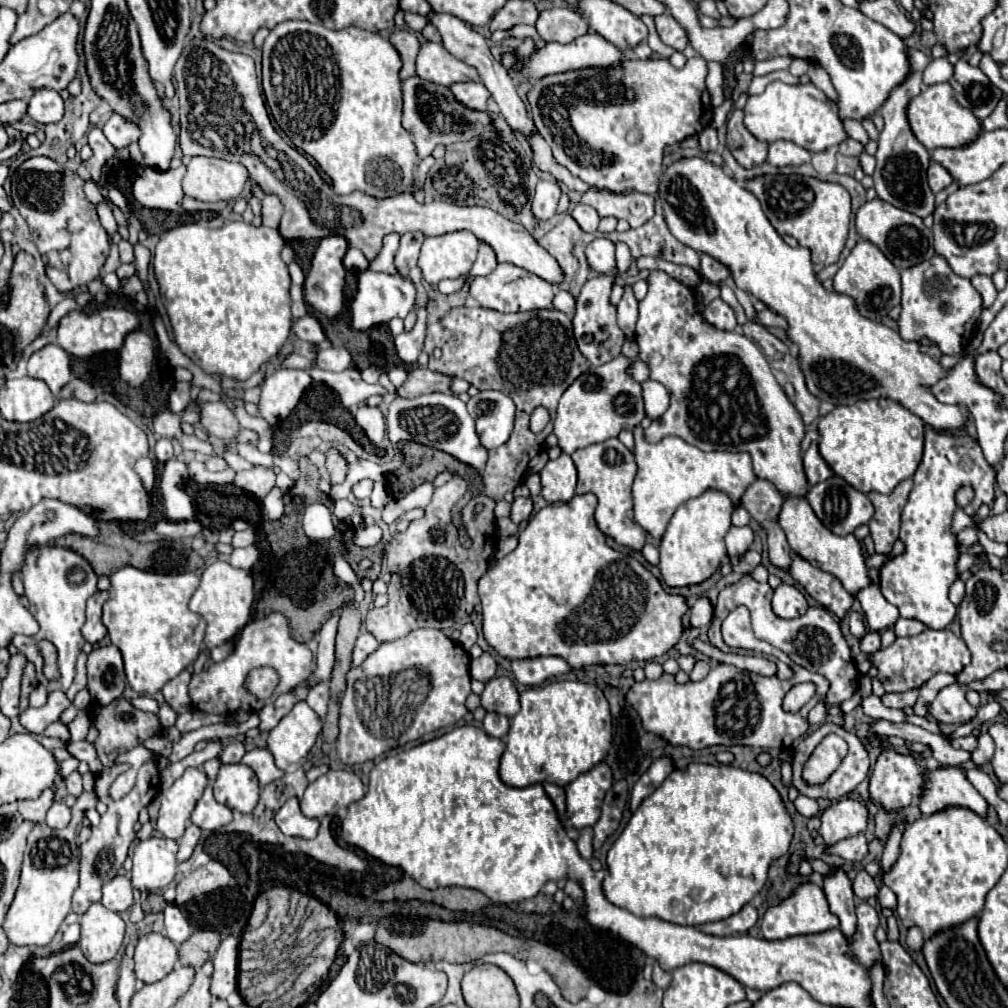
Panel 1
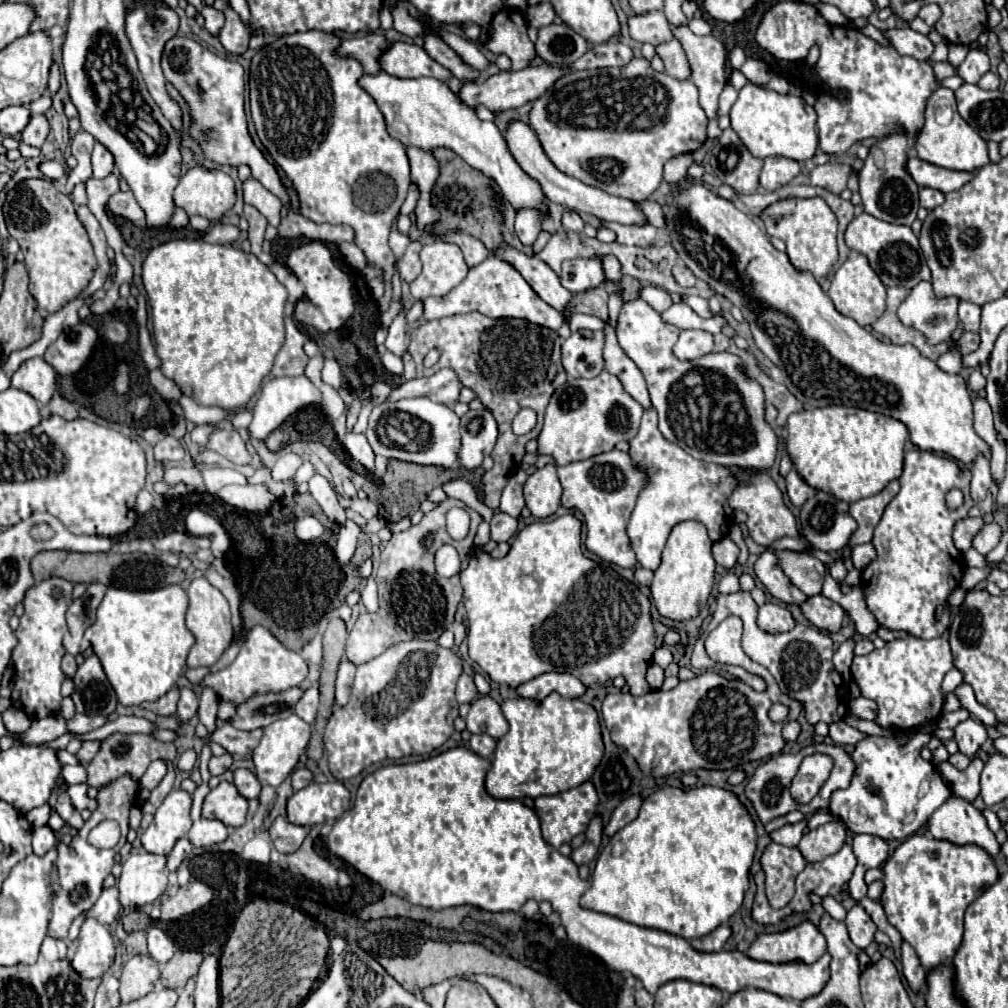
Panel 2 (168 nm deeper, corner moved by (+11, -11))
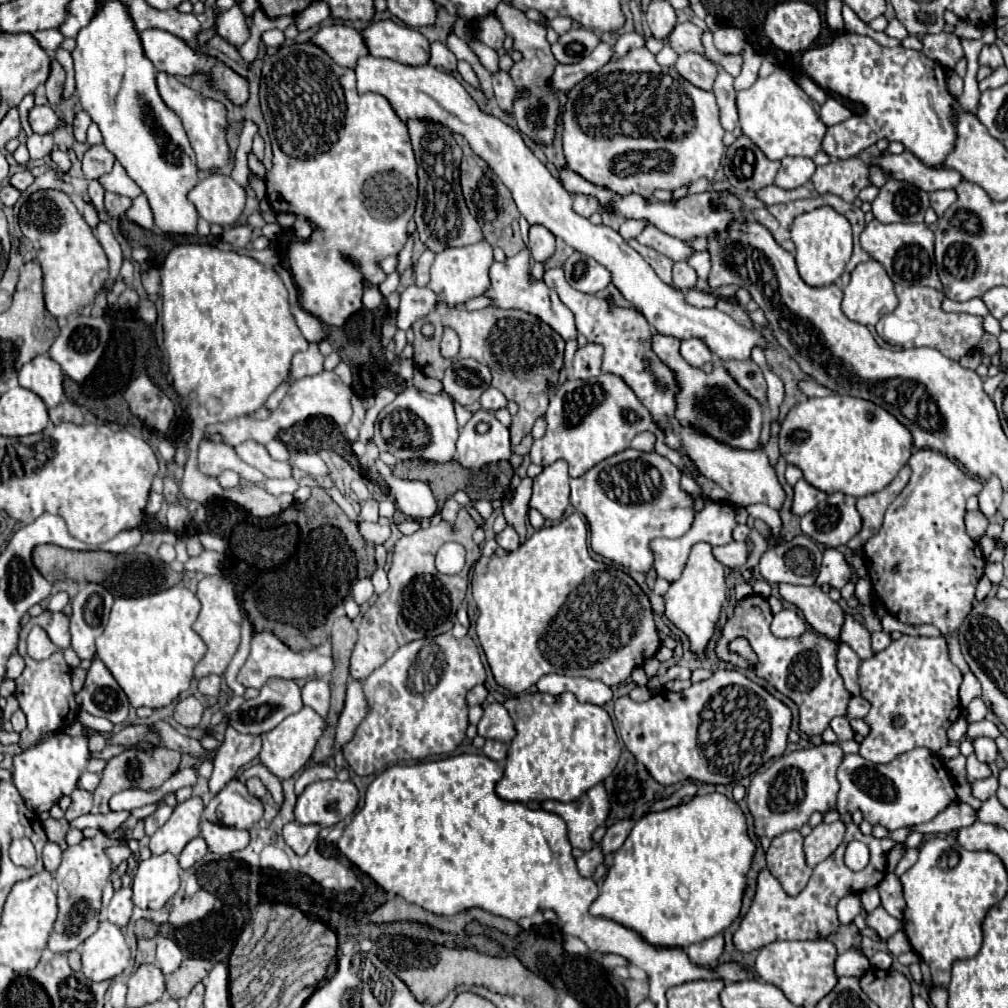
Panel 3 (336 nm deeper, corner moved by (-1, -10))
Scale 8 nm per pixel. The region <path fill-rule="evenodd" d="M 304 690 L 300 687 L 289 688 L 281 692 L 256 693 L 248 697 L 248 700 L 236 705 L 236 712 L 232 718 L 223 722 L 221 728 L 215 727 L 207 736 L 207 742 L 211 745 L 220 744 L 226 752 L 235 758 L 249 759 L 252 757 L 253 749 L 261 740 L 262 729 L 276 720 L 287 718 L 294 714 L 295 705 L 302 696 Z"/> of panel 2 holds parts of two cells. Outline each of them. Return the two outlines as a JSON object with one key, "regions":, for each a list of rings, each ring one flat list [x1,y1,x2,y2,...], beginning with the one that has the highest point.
{"regions":[[[293,687,281,692,253,694,248,700,236,705,235,715,226,723,239,731,263,729,276,720,294,714,295,705,303,692,300,687]],[[223,722,221,728,215,727,207,736,207,742,211,745,220,744,226,752,235,758,249,759,252,757,253,749,261,740,262,729,252,731,239,731,231,727,231,724]]]}

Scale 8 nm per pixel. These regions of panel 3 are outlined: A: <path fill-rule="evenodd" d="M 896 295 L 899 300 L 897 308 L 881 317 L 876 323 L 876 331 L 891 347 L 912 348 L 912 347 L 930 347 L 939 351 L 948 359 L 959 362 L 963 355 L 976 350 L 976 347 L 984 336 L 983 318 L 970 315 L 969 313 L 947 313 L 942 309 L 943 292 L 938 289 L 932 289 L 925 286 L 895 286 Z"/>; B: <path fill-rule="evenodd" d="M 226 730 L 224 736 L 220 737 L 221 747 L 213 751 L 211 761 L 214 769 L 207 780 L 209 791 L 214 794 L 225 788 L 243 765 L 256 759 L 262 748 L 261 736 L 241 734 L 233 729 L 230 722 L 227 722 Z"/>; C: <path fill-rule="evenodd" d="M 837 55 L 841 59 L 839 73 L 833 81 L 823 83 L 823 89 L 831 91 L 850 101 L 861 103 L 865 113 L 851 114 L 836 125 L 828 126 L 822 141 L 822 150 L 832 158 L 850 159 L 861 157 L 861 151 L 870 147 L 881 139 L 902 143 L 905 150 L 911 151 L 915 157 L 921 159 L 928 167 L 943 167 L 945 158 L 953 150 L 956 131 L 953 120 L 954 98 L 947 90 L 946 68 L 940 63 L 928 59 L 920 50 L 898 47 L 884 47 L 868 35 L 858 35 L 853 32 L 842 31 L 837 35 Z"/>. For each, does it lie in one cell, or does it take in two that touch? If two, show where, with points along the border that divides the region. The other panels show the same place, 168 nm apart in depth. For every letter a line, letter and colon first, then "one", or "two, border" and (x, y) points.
A: one
B: one
C: one

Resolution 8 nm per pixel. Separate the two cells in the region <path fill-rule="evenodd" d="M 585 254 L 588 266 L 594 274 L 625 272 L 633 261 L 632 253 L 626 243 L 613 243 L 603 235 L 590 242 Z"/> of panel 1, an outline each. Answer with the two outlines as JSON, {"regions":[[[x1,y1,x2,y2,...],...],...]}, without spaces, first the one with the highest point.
{"regions":[[[594,239,585,249,588,266,592,273,609,274,617,270,617,261,615,260,615,243,610,239]],[[617,242,615,243,615,260,617,261,617,270,620,272,625,272,631,265,633,258,632,253,626,243]]]}

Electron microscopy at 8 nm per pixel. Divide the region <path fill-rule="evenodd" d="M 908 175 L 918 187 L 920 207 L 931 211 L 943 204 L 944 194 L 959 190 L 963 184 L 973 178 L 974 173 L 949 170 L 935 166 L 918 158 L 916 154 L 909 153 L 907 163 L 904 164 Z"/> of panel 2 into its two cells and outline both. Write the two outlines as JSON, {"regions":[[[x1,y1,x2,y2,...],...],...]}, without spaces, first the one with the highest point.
{"regions":[[[909,153,904,167,908,175,911,175,912,180,915,180,918,189,934,188,942,194,959,190,963,184,969,182,974,176,974,173,971,172,955,171,935,166,935,164,921,160,913,153]],[[920,188,918,189,920,196,920,207,926,208,927,211,931,211,937,206,943,204,944,194,934,188]]]}

